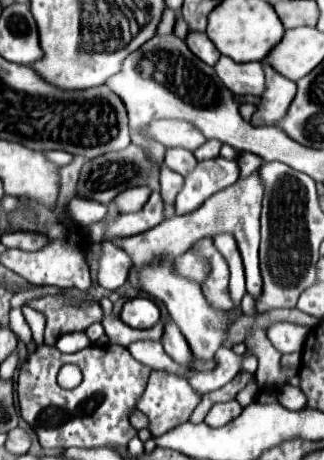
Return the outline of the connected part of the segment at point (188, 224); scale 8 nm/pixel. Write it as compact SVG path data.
M257 171L237 181L235 185L219 191L211 199L207 199L197 211L189 215L175 215L171 219L165 219L161 225L149 229L147 233L137 233L135 237L119 237L115 245L121 249L127 249L131 253L133 265L143 265L143 261L149 261L149 257L179 257L185 251L189 251L195 241L203 237L215 237L217 233L233 233L245 263L245 277L247 277L247 291L257 299L261 295L261 273L259 273L259 211L261 211L261 199L263 199L263 185L259 181Z

